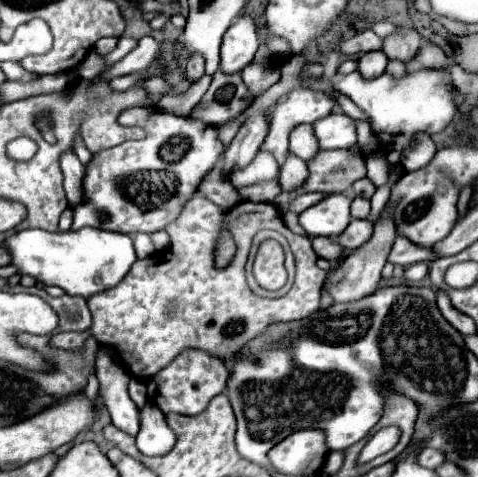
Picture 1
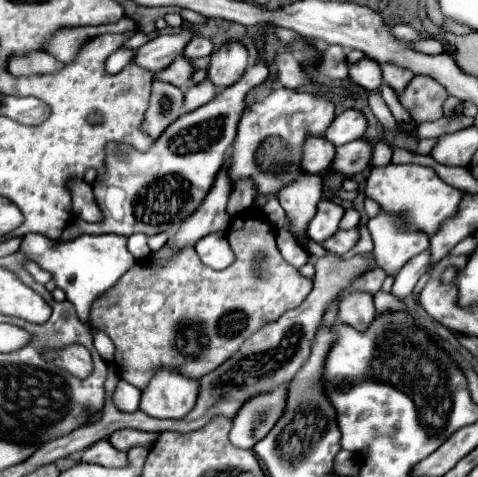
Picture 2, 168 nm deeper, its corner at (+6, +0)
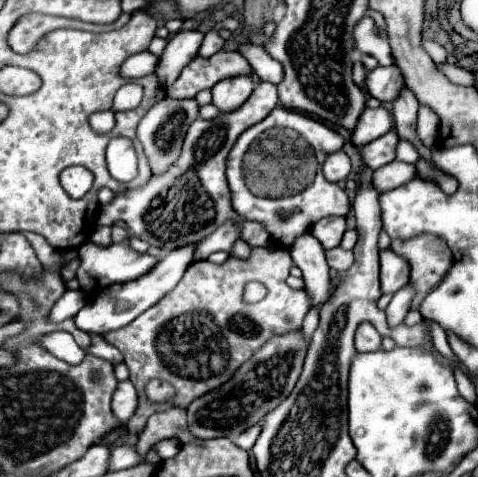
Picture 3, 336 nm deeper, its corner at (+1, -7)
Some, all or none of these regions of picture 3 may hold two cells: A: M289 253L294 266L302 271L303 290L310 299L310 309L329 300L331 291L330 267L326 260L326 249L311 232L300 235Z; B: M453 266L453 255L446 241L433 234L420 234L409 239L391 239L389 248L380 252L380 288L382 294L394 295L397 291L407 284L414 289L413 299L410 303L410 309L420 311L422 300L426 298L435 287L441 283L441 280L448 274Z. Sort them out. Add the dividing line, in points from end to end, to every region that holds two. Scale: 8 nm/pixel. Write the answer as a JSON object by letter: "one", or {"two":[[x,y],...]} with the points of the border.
{"A":"one","B":{"two":[[388,248],[398,254],[408,264],[409,283]]}}

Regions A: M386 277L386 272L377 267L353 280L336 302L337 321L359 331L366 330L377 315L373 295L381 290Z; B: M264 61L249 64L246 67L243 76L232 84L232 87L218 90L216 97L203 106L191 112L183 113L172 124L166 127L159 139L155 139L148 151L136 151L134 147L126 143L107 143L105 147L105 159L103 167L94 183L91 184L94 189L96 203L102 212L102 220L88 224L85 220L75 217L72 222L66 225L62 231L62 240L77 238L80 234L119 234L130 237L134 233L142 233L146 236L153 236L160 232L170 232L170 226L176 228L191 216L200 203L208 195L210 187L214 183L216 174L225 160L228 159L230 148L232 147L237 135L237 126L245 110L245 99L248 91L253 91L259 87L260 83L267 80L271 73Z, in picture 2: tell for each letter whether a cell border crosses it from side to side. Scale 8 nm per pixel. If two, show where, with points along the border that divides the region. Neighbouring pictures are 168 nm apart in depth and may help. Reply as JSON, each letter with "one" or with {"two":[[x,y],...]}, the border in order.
{"A":{"two":[[346,292],[349,290],[365,290],[372,295]]},"B":"one"}

